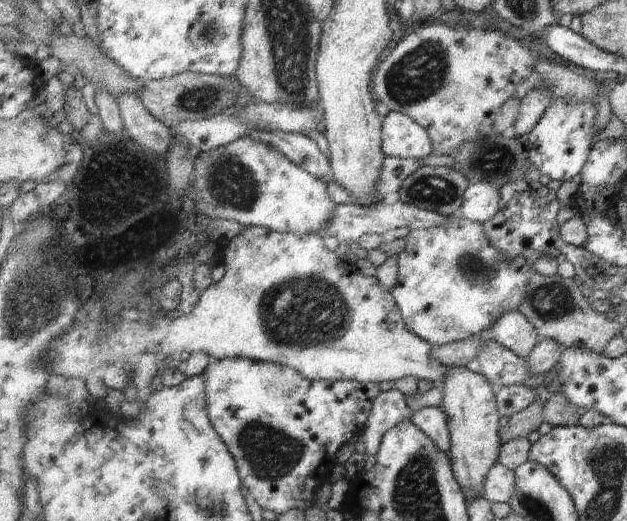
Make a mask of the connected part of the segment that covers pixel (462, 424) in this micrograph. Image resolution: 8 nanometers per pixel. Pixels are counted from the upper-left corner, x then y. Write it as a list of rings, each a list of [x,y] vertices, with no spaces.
[[[453,366],[446,372],[446,380],[441,383],[443,392],[443,405],[441,406],[448,416],[451,432],[450,458],[451,467],[456,480],[463,487],[467,502],[484,496],[484,482],[488,472],[499,463],[500,451],[503,447],[501,440],[502,427],[501,414],[497,408],[497,387],[495,387],[483,374],[473,371],[469,366]]]

